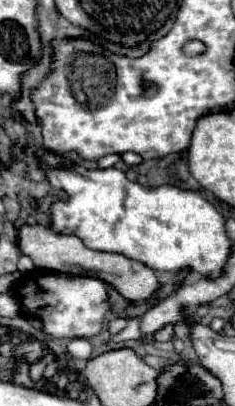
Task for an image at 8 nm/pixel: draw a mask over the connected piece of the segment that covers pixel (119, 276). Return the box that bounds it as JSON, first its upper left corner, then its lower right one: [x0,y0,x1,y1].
[17,223,161,301]

